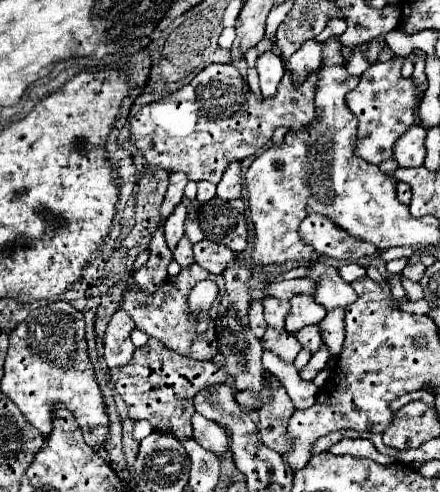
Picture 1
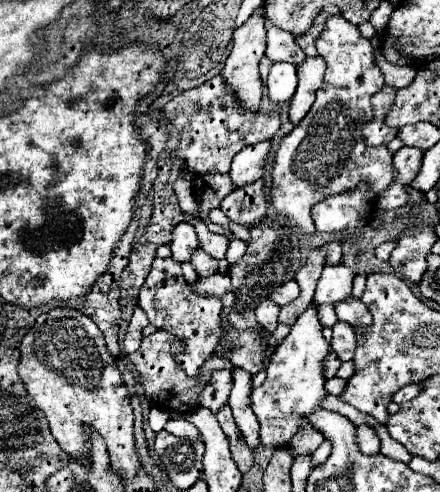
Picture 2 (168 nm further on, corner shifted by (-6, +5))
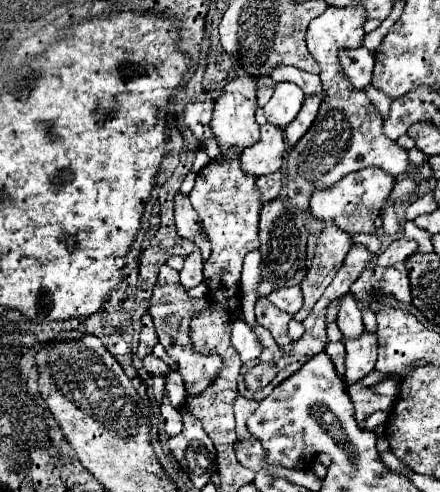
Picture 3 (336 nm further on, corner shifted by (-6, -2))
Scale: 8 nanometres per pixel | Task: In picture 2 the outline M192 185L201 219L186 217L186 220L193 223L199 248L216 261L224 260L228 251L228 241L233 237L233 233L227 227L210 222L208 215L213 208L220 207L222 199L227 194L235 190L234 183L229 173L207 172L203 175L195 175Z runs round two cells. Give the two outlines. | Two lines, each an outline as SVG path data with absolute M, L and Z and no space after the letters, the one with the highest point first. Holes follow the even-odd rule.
M207 172L203 175L195 175L192 185L201 220L206 223L206 227L215 234L221 234L231 239L233 233L229 228L213 224L208 218L209 211L213 208L218 209L222 199L235 190L229 173Z
M186 217L186 220L189 221L189 223L193 223L199 240L199 248L207 252L212 258L215 258L216 261L224 260L229 246L228 237L210 231L209 228L206 227L206 223L201 219Z

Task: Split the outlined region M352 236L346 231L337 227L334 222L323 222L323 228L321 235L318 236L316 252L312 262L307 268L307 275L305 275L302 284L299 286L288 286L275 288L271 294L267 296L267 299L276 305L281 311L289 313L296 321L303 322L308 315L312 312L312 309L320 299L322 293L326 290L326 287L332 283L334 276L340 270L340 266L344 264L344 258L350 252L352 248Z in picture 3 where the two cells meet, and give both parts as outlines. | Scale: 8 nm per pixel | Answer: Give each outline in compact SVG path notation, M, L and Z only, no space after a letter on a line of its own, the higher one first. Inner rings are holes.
M323 222L321 235L318 236L316 252L307 268L302 284L304 304L296 315L296 321L303 322L320 299L326 287L332 283L334 276L344 264L344 258L352 248L352 236L337 227L334 222Z
M288 286L275 288L267 299L276 305L281 311L289 313L291 316L296 315L304 304L304 297L299 286Z

